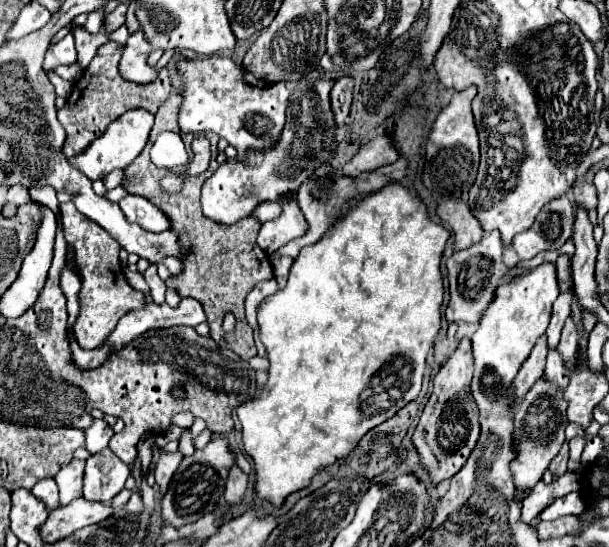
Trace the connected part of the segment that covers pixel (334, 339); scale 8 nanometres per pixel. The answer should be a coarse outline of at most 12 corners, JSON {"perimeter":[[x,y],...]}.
{"perimeter":[[392,180],[258,308],[280,506],[420,394],[450,232]]}

